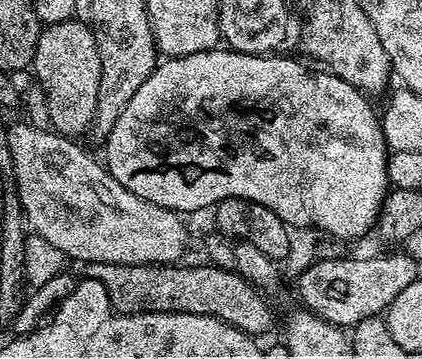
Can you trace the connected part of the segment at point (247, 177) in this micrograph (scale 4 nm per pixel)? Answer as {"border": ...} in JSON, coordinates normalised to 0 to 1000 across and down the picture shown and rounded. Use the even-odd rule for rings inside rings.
{"border":[[[512,131],[495,142],[476,142],[467,153],[436,159],[400,159],[384,175],[370,178],[367,195],[325,242],[315,276],[296,287],[277,343],[268,343],[268,365],[254,382],[249,412],[254,474],[315,543],[344,554],[353,565],[372,565],[372,577],[408,582],[427,599],[462,593],[469,582],[498,585],[521,560],[559,549],[590,554],[600,565],[618,565],[618,577],[637,577],[647,599],[656,599],[682,632],[709,638],[756,635],[765,655],[782,655],[806,674],[825,677],[839,660],[860,660],[870,646],[891,635],[898,613],[898,585],[908,577],[908,557],[922,535],[917,499],[917,443],[922,412],[908,382],[900,329],[893,309],[879,298],[872,262],[858,259],[846,242],[818,231],[799,209],[777,203],[763,187],[725,192],[709,170],[690,159],[664,153],[616,153],[609,148],[566,148],[559,136]]]}

